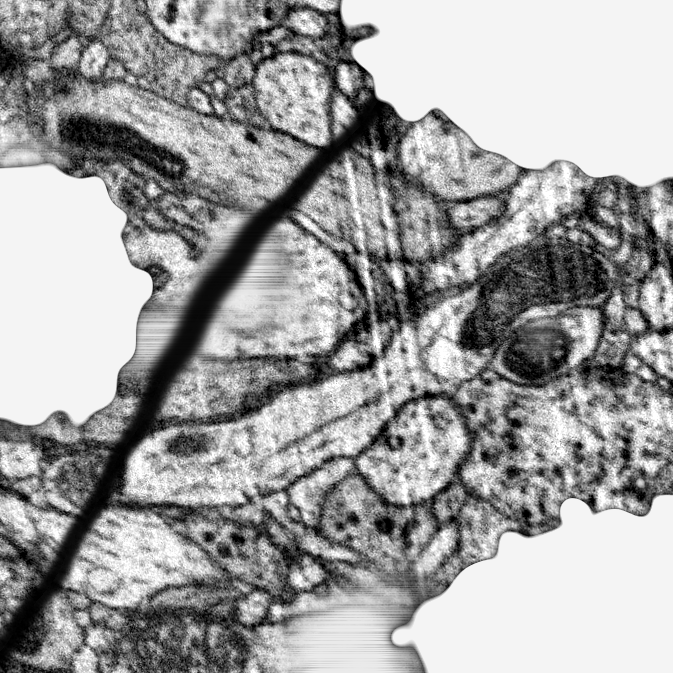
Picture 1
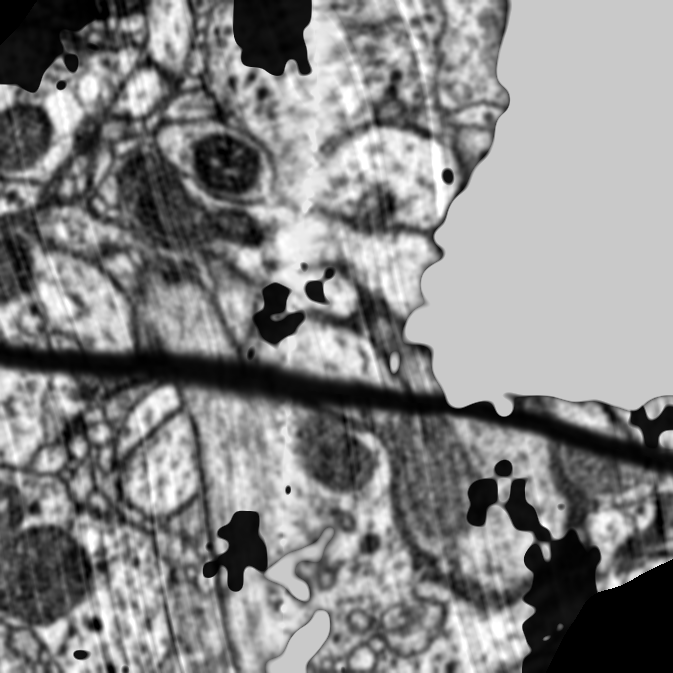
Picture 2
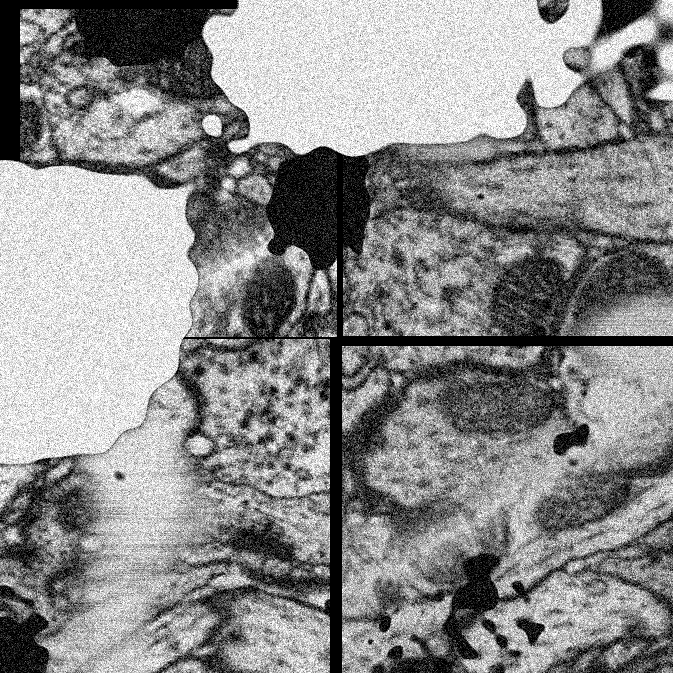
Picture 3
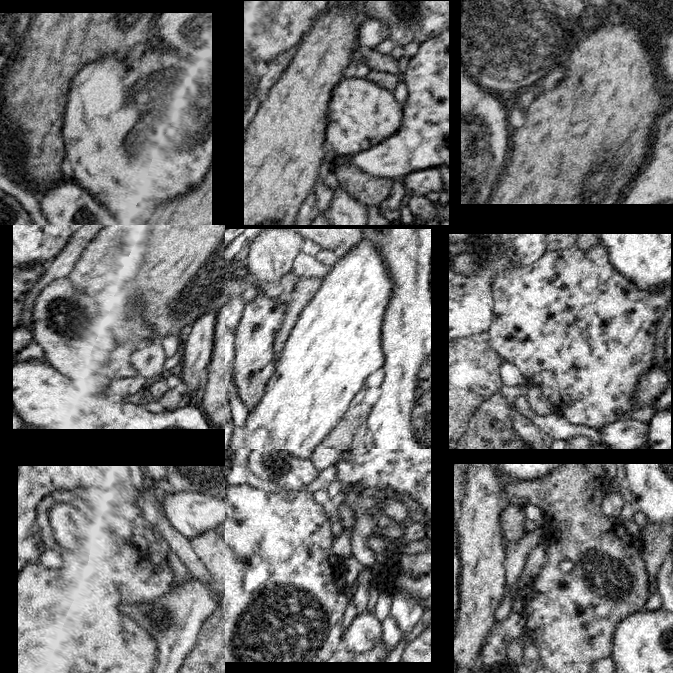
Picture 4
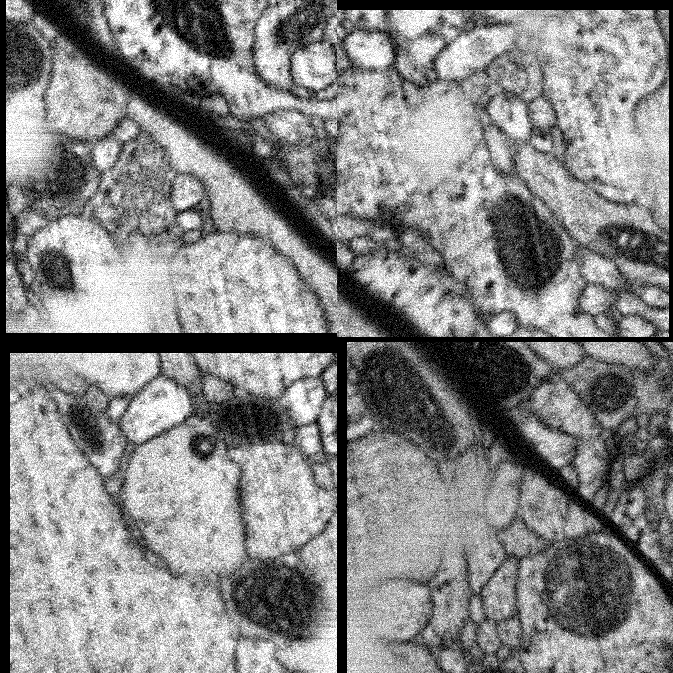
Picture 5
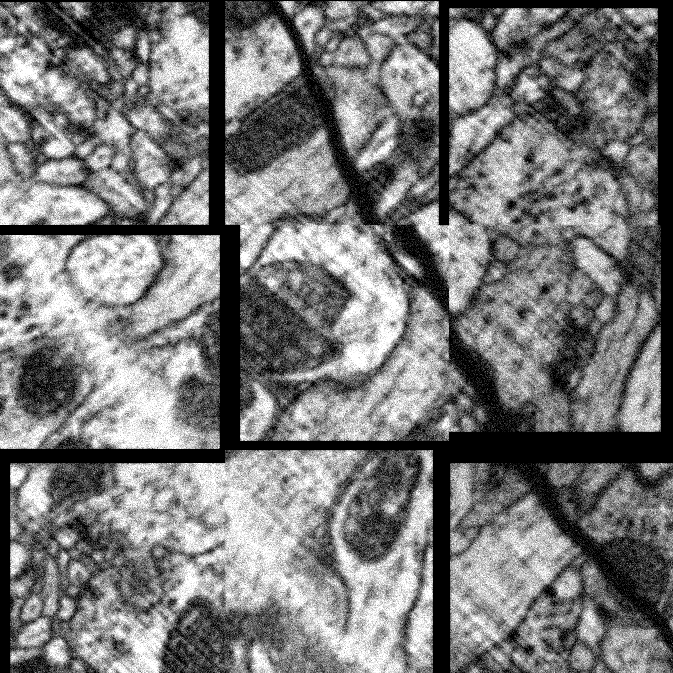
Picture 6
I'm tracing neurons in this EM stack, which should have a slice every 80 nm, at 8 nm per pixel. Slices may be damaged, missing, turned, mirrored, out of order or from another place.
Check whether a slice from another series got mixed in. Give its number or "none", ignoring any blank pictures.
5

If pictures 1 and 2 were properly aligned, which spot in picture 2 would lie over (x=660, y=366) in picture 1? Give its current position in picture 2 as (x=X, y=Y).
(x=183, y=58)

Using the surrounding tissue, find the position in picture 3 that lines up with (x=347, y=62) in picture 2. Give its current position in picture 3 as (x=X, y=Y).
(x=257, y=429)

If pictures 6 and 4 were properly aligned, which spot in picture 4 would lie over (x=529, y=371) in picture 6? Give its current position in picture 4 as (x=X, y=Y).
(x=551, y=588)

